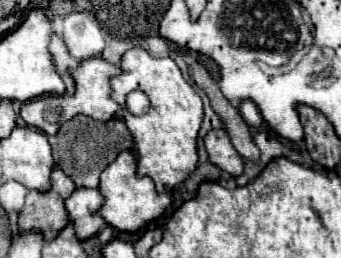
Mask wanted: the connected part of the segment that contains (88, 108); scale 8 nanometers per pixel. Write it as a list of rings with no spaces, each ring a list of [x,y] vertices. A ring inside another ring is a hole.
[[[103,58],[83,60],[75,70],[69,70],[69,76],[75,80],[75,94],[69,98],[57,98],[57,109],[71,118],[85,114],[89,118],[107,122],[119,110],[109,96],[109,80],[115,74],[119,74],[119,66],[109,64]]]

